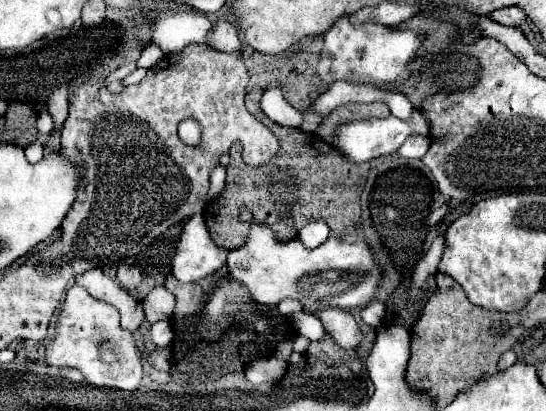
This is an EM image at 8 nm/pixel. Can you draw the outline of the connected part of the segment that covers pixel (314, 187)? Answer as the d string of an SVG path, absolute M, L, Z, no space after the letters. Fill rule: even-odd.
M254 87L254 89L248 89L248 93L246 93L246 107L248 107L248 111L252 111L252 113L254 113L254 117L258 117L258 119L260 119L260 121L262 121L262 123L264 123L264 125L266 125L266 127L268 127L268 129L270 129L270 131L272 131L272 133L274 133L274 135L276 135L276 139L278 139L278 143L280 143L280 151L278 151L278 155L276 155L276 157L274 157L274 159L272 159L272 167L248 167L248 165L246 165L246 163L244 163L244 159L242 159L242 145L240 145L240 143L234 143L234 145L232 145L232 147L230 147L230 159L232 159L232 161L230 161L230 165L228 165L228 169L226 169L226 171L228 171L228 177L226 177L226 189L224 189L224 191L222 191L222 195L220 195L220 199L216 199L216 201L214 201L214 203L212 203L212 205L208 205L208 207L206 207L206 209L204 209L204 219L206 219L206 225L208 225L208 231L210 231L210 235L212 235L212 239L214 239L214 243L216 243L216 245L220 245L220 247L224 247L224 249L230 249L230 251L232 251L232 249L238 249L238 247L242 247L242 245L244 245L244 243L246 243L246 239L248 239L248 233L250 233L250 225L252 225L252 221L253 221L253 222L254 222L254 223L262 223L262 225L266 225L266 227L270 227L270 229L272 229L272 231L274 231L274 235L276 235L276 239L278 239L278 241L290 241L290 239L296 239L296 235L298 235L298 231L300 231L300 229L302 229L302 227L304 227L304 225L306 225L306 223L308 223L308 221L316 221L316 219L324 219L324 221L326 221L326 223L330 223L330 231L332 231L332 235L344 235L344 233L346 233L346 231L348 231L348 229L350 229L350 227L352 227L352 225L356 225L356 223L358 223L358 219L360 219L360 193L362 193L362 187L364 187L364 183L366 183L366 177L368 177L368 169L370 169L370 165L368 165L368 163L358 163L358 165L356 165L356 163L354 163L354 161L352 161L352 159L348 159L348 157L346 157L346 155L344 155L344 153L342 153L342 151L338 151L338 149L334 149L334 147L332 147L332 145L330 145L330 143L326 143L326 141L324 141L324 139L320 139L320 137L318 137L318 135L314 135L314 133L306 133L306 131L300 131L300 129L292 129L292 127L280 127L280 125L278 125L278 123L274 123L274 121L270 121L270 119L268 119L268 117L266 117L266 115L264 115L264 111L262 111L262 109L260 109L260 99L262 99L262 93L264 93L264 91L262 91L262 89L260 89L260 87ZM242 209L248 209L248 211L250 211L250 213L252 213L252 221L250 221L250 223L246 223L246 221L240 221L240 211L242 211Z

